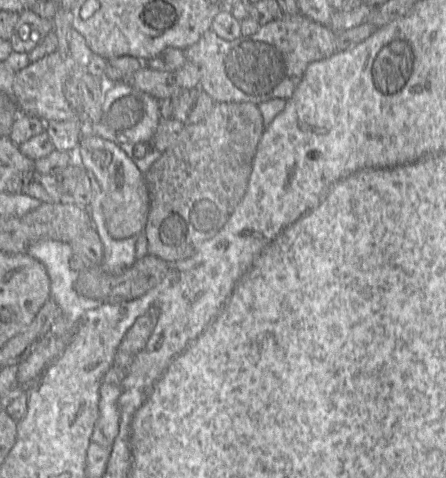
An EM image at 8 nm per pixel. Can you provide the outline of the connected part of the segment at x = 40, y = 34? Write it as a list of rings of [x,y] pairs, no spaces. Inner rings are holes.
[[[25,9],[19,13],[19,19],[9,41],[13,51],[29,53],[41,44],[51,31],[54,31],[51,19],[43,18],[32,10]]]

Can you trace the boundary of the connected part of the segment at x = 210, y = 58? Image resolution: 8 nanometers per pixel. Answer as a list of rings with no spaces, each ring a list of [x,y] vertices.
[[[301,13],[295,15],[282,14],[281,17],[279,17],[278,19],[275,19],[264,24],[263,26],[260,26],[259,30],[255,34],[250,36],[241,35],[241,37],[232,41],[227,41],[220,38],[214,31],[212,31],[212,29],[209,29],[201,36],[201,38],[196,43],[186,49],[181,50],[183,50],[184,52],[186,62],[191,62],[199,67],[201,71],[199,87],[204,92],[206,92],[213,99],[214,102],[251,102],[258,105],[274,98],[288,100],[292,96],[297,85],[302,80],[305,70],[310,63],[328,58],[336,53],[336,37],[337,32],[334,32],[329,27],[318,24],[317,22],[311,20],[305,15],[302,15]]]

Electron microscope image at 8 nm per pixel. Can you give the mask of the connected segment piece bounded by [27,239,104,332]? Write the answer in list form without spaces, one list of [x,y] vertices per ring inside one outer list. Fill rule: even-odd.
[[[44,239],[33,243],[27,253],[45,266],[50,279],[50,297],[62,309],[70,323],[71,332],[86,311],[98,308],[104,303],[80,296],[75,291],[74,282],[78,271],[69,266],[70,257],[74,253],[69,243]]]

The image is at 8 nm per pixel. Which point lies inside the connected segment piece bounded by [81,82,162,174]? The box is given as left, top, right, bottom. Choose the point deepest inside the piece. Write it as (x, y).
(129, 116)

